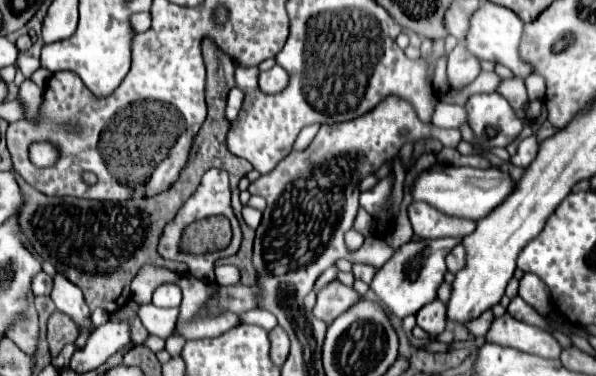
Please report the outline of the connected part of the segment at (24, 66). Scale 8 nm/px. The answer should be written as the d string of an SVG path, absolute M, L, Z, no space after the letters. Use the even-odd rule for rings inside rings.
M21 52L19 54L19 58L17 58L17 68L23 72L23 76L25 78L29 78L37 68L39 68L39 58L33 58L33 56L29 56L27 52Z

